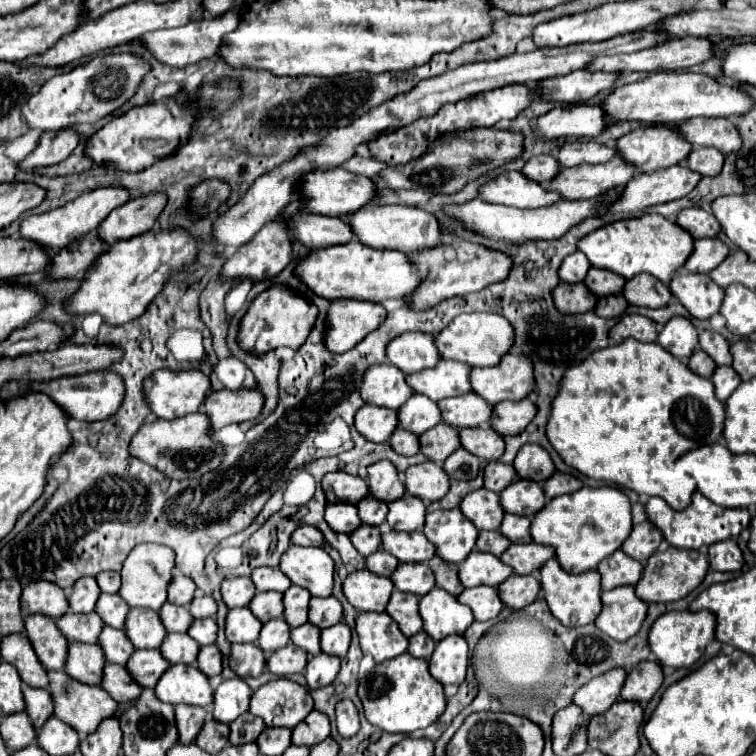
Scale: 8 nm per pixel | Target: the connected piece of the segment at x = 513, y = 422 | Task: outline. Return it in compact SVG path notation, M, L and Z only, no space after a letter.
M524 398L520 402L498 402L492 410L490 428L500 436L518 434L520 430L524 430L524 426L528 426L532 414L536 414L536 406L532 406L530 398Z

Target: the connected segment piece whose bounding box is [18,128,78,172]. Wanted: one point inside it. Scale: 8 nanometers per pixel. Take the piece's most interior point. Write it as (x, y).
(53, 148)

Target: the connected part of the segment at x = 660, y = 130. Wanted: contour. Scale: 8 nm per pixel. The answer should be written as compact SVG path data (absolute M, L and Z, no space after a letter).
M666 126L638 128L620 136L614 148L624 162L632 164L638 172L644 174L670 168L682 162L692 150L688 142L680 142L680 138L672 134L672 128Z

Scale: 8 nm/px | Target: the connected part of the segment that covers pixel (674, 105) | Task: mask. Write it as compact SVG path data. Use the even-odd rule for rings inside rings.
M658 72L650 74L648 78L626 84L610 92L602 100L602 110L608 120L620 124L620 122L646 122L646 124L680 124L688 118L696 118L702 114L708 114L706 118L728 118L728 116L740 116L744 110L748 110L752 98L738 90L736 86L720 86L712 76L704 74L678 74L678 72Z

